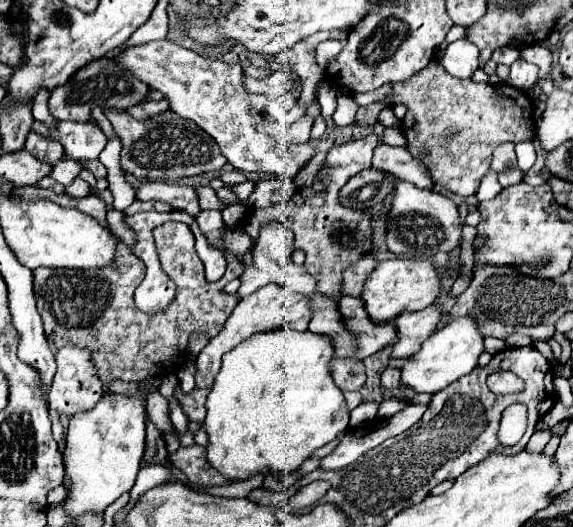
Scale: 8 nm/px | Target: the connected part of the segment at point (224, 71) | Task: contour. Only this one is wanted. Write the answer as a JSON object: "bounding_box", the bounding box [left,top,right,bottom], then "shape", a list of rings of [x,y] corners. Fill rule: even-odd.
{"bounding_box":[115,39,313,181],"shape":[[[167,39],[121,47],[115,61],[151,89],[161,91],[169,99],[171,111],[195,121],[205,133],[209,133],[235,169],[249,173],[273,173],[293,181],[295,175],[313,157],[311,143],[291,145],[265,131],[267,121],[263,119],[263,113],[267,97],[249,95],[243,89],[243,69],[239,63],[211,61]]]}

